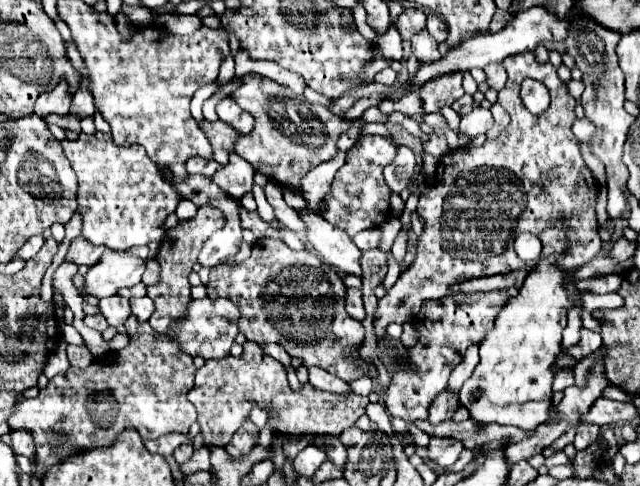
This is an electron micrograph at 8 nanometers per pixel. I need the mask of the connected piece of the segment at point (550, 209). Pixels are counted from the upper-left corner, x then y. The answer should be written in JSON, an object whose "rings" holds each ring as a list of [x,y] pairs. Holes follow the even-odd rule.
{"rings":[[[519,52],[515,56],[507,56],[507,60],[503,60],[503,68],[507,72],[507,84],[499,92],[499,104],[509,112],[511,124],[497,140],[485,140],[481,148],[459,148],[441,156],[435,172],[435,184],[421,194],[417,204],[417,214],[425,220],[425,232],[417,246],[417,258],[407,268],[407,272],[399,276],[395,286],[389,288],[387,294],[379,300],[379,308],[375,312],[377,340],[387,338],[387,324],[407,322],[409,312],[417,314],[425,298],[441,300],[453,292],[455,284],[481,276],[503,274],[517,268],[533,268],[535,262],[525,262],[515,252],[513,242],[521,232],[531,232],[541,240],[541,258],[553,252],[561,252],[567,244],[573,244],[571,254],[575,254],[575,262],[569,262],[569,268],[587,264],[601,250],[599,222],[595,216],[597,184],[591,170],[583,162],[577,138],[571,132],[575,122],[575,98],[569,94],[565,82],[559,80],[553,64],[539,64],[535,52]],[[525,78],[549,82],[549,90],[553,90],[551,106],[543,116],[531,116],[519,98],[519,88]]]}

